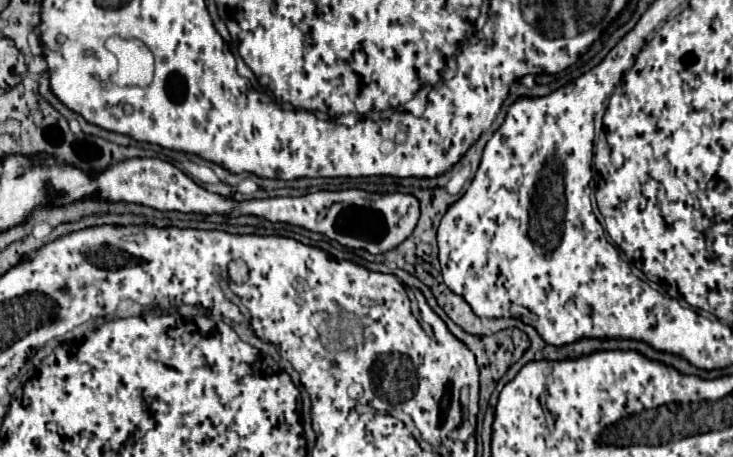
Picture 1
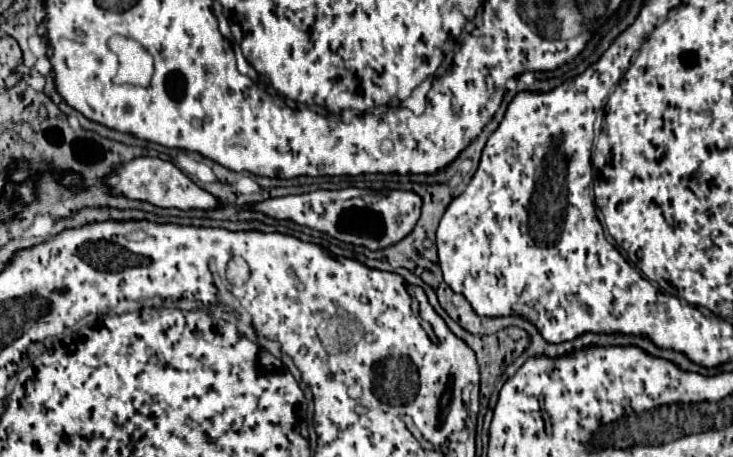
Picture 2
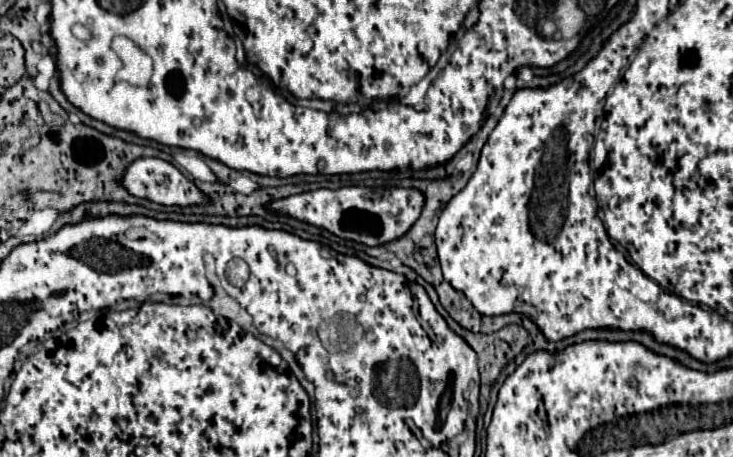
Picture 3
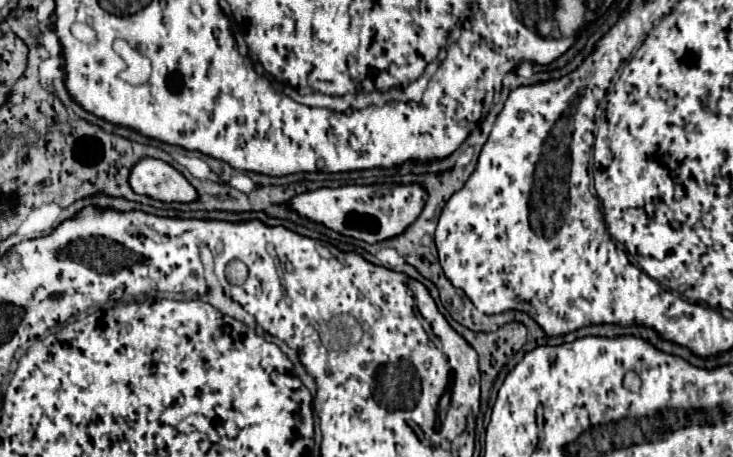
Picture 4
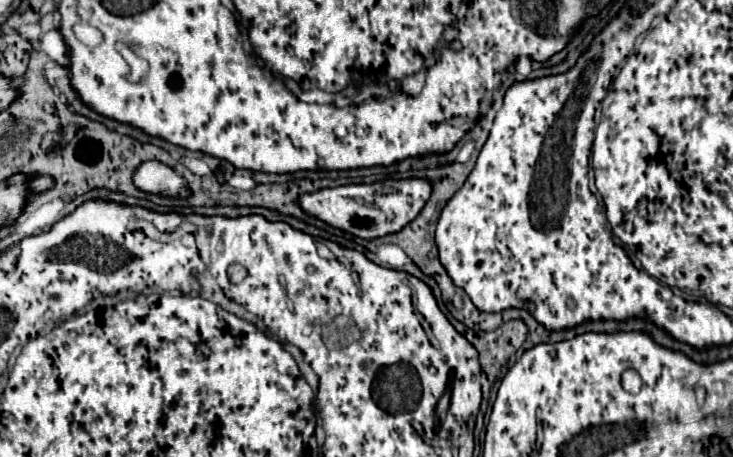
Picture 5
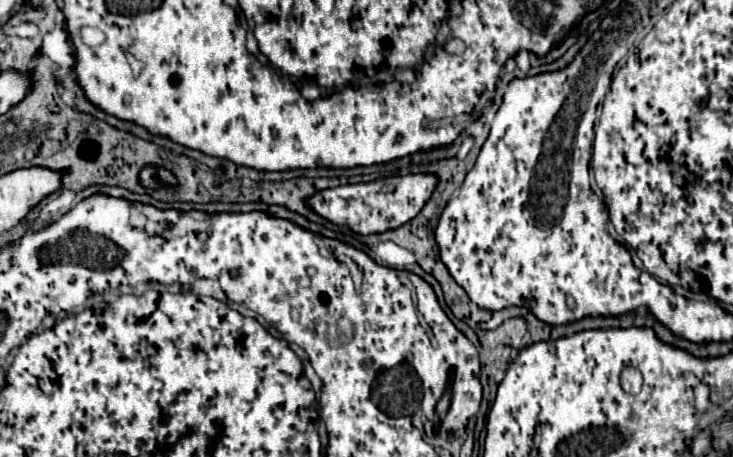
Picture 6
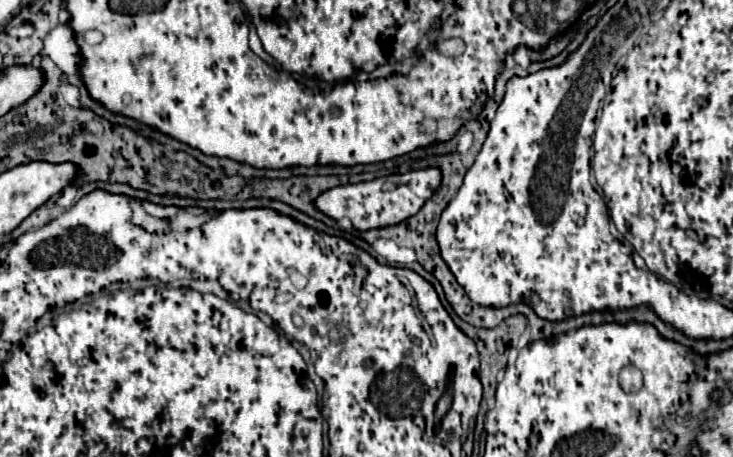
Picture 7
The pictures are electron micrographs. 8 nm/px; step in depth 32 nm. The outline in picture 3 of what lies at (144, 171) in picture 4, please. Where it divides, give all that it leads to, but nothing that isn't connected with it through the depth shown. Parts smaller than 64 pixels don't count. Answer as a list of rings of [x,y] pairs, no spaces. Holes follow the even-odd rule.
[[[140,158],[134,160],[132,164],[128,164],[124,178],[122,178],[122,186],[130,196],[136,198],[146,198],[150,202],[162,204],[162,206],[204,206],[210,202],[210,196],[206,196],[200,188],[196,188],[196,184],[192,180],[188,180],[174,164],[160,160],[160,158]]]

